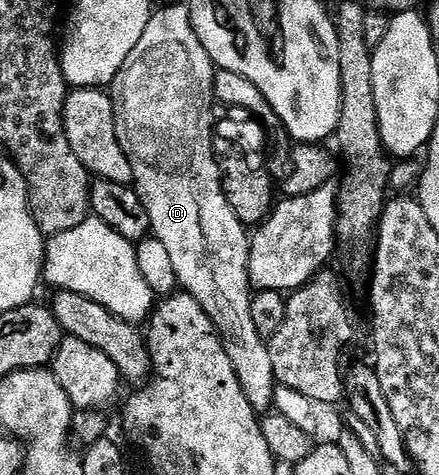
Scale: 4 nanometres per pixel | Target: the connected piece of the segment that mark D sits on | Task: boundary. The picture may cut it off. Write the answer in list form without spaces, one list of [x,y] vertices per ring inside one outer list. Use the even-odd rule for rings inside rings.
[[[151,17],[136,48],[132,48],[128,60],[124,60],[118,69],[117,76],[108,87],[114,105],[116,136],[126,147],[134,173],[133,189],[137,190],[148,212],[153,237],[164,244],[172,259],[178,286],[192,295],[204,312],[208,312],[212,324],[222,337],[224,352],[228,352],[228,360],[232,360],[232,368],[236,368],[236,380],[240,380],[244,396],[248,396],[255,411],[266,412],[271,409],[270,401],[274,398],[276,383],[267,339],[256,332],[256,323],[252,321],[252,287],[248,272],[250,234],[238,214],[232,212],[226,191],[222,189],[218,161],[214,155],[216,131],[214,114],[210,109],[216,106],[216,67],[208,52],[204,52],[193,29],[183,26],[173,26],[166,18]]]

